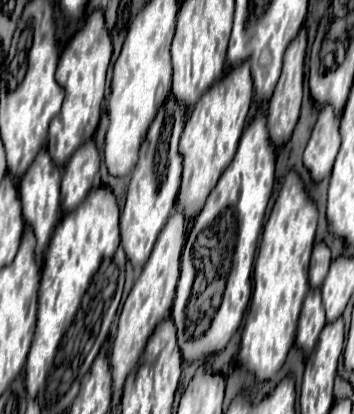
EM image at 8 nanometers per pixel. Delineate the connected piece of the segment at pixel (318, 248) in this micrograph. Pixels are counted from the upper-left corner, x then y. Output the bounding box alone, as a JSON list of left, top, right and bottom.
[310,242,330,290]

